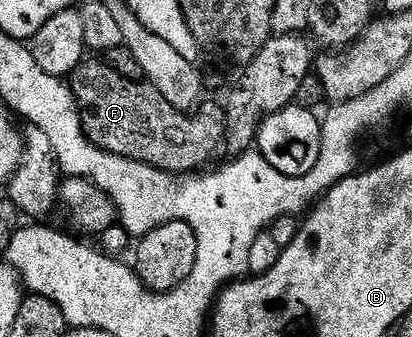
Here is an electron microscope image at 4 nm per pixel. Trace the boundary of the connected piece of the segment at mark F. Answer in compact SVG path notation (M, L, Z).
M90 60L77 65L68 84L82 117L82 131L96 147L175 175L190 175L201 170L201 165L217 149L223 148L226 110L221 104L203 104L191 113L177 109L149 81L124 79L124 75L112 71L105 60Z

